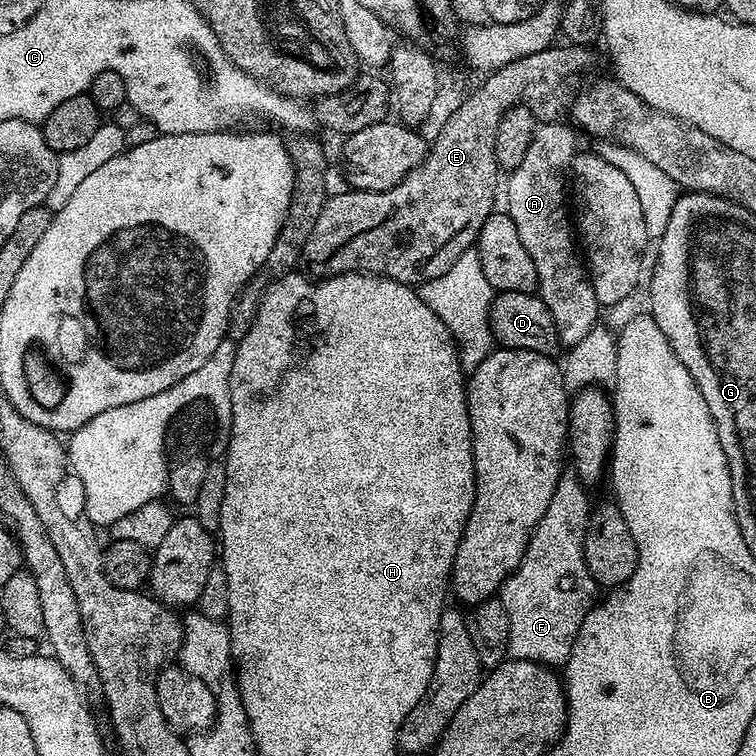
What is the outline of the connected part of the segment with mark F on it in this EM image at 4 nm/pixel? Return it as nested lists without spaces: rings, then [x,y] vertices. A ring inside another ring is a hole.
[[[561,475],[558,486],[554,490],[554,498],[550,498],[550,506],[546,506],[546,514],[542,514],[538,526],[532,531],[522,562],[509,574],[499,590],[498,598],[510,622],[508,655],[513,660],[529,660],[549,666],[567,664],[574,642],[578,638],[578,630],[586,614],[597,603],[598,585],[596,579],[590,574],[584,557],[584,539],[588,529],[588,519],[592,516],[594,507],[594,501],[588,497],[587,491],[589,492],[589,489],[579,476]]]

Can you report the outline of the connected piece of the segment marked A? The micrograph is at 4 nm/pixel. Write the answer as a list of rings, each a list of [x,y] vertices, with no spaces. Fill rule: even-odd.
[[[541,123],[530,146],[526,146],[526,156],[520,165],[507,173],[506,211],[514,226],[518,226],[518,238],[522,238],[526,254],[534,258],[539,298],[546,310],[550,310],[550,318],[554,318],[554,326],[564,346],[577,344],[586,338],[586,334],[597,327],[596,315],[602,312],[574,239],[573,225],[572,228],[568,225],[568,212],[564,209],[564,176],[566,180],[578,151],[575,135],[571,123]]]

